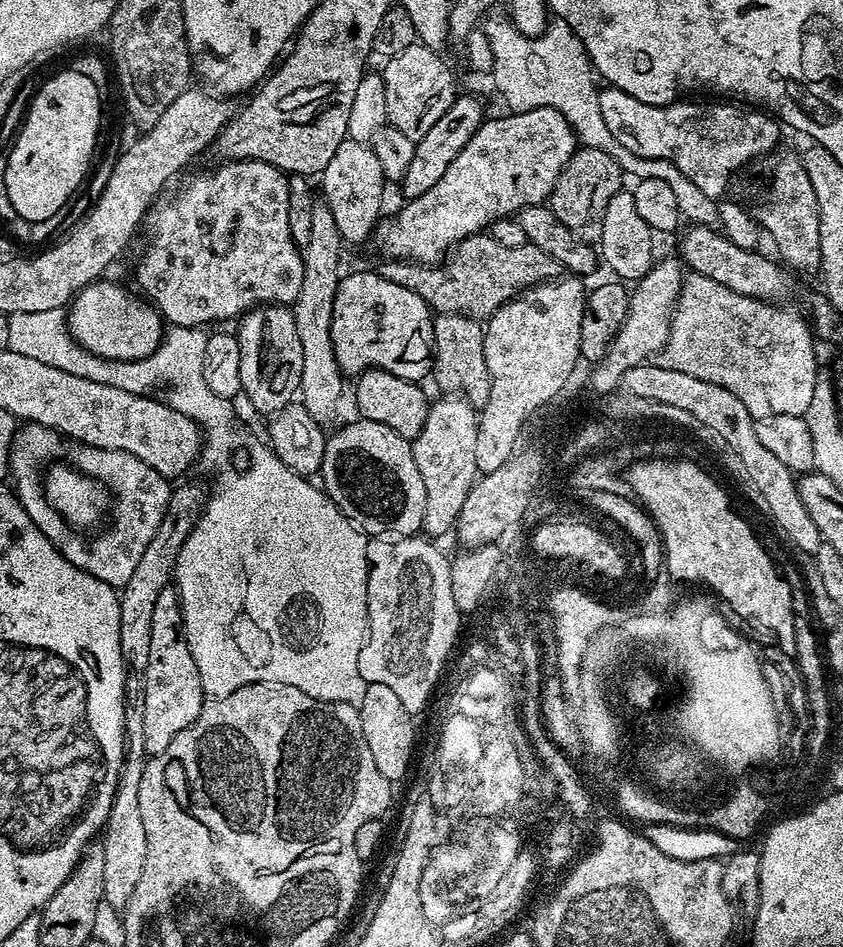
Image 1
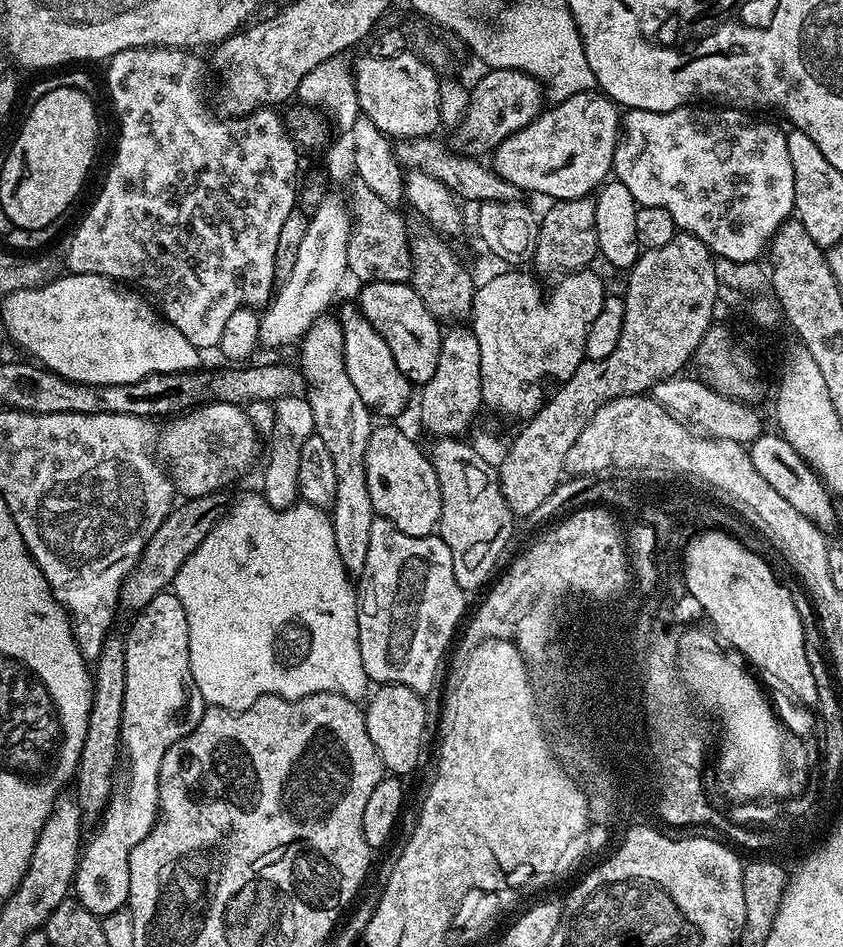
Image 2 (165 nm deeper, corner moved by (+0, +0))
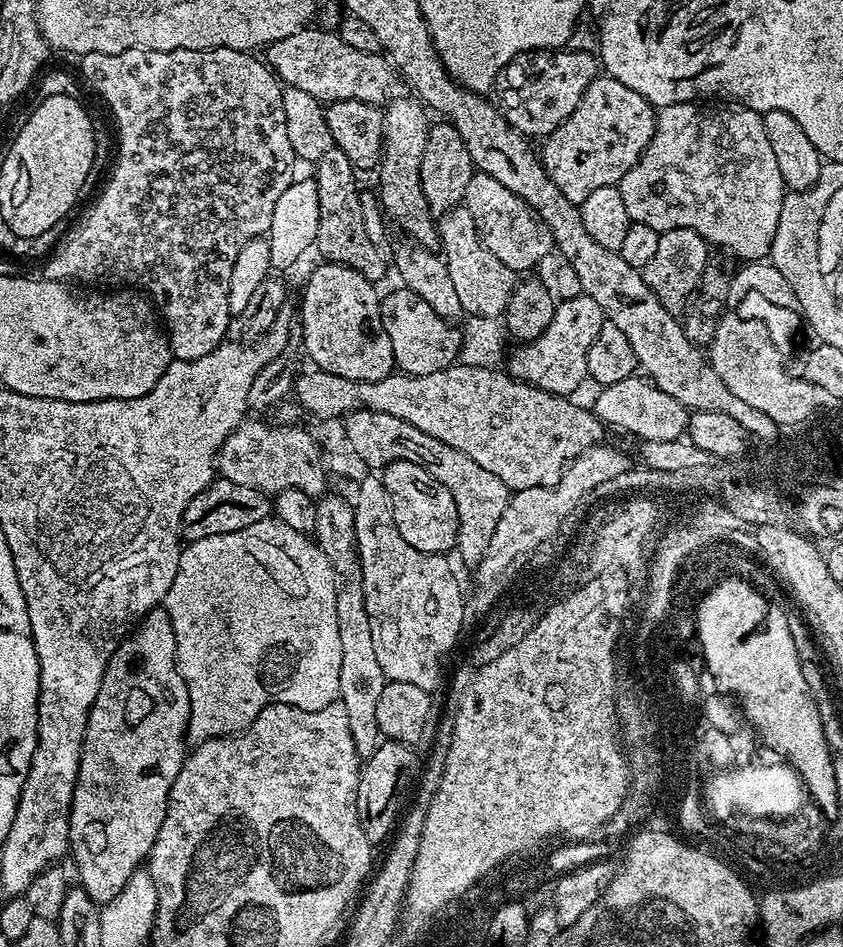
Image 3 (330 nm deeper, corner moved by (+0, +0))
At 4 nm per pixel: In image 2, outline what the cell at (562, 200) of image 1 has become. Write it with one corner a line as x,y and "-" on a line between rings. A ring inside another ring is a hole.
583,196
573,200
557,200
551,207
552,209
538,220
540,229
534,257
537,268
535,271
541,277
544,275
559,278
567,276
569,272
587,269
591,265
588,263
594,258
597,259
600,250
594,222
595,199
592,196

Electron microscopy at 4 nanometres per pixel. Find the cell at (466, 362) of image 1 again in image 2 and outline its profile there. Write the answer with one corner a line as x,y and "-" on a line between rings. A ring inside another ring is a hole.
425,222
409,223
408,226
408,249
412,255
412,275
410,283
412,289
418,294
418,298
422,298
422,302
437,318
443,316
464,316
467,317
472,311
472,303
474,302
474,294
476,293
477,281
472,281
472,276
466,269
460,265
458,257
452,253
451,248
443,235
435,230
431,224

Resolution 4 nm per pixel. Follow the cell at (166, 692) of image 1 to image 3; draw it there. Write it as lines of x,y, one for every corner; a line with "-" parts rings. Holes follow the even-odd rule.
163,606
151,608
150,611
144,613
139,623
117,643
116,650
112,653
112,659
108,661
102,684
98,686
98,696
94,698
94,704
91,710
88,711
88,725
84,731
84,745
80,751
78,778
74,786
72,809
68,819
68,846
70,860
76,863
76,876
80,879
77,880
79,887
84,888
86,894
95,904
107,906
124,889
128,879
147,861
148,853
151,852
154,842
158,838
158,830
162,830
162,818
166,818
166,806
170,798
172,783
178,774
178,770
184,765
186,755
184,744
186,745
188,735
188,719
191,717
190,694
180,673
180,665
176,663
176,635
174,634
170,614
167,608

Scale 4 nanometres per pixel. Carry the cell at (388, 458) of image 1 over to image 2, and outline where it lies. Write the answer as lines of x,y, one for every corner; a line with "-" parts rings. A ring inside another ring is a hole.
384,422
373,427
370,442
366,446
366,486
370,490
370,502
374,506
377,517
388,520
402,534
411,536
430,536
437,531
440,523
440,483
432,465
429,453
424,452
403,432
395,428
395,423

